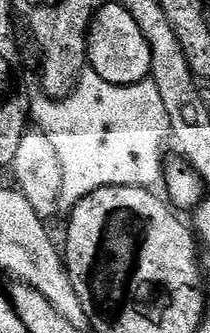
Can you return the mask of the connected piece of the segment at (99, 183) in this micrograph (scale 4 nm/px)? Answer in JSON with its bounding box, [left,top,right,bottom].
[30,70,172,210]

